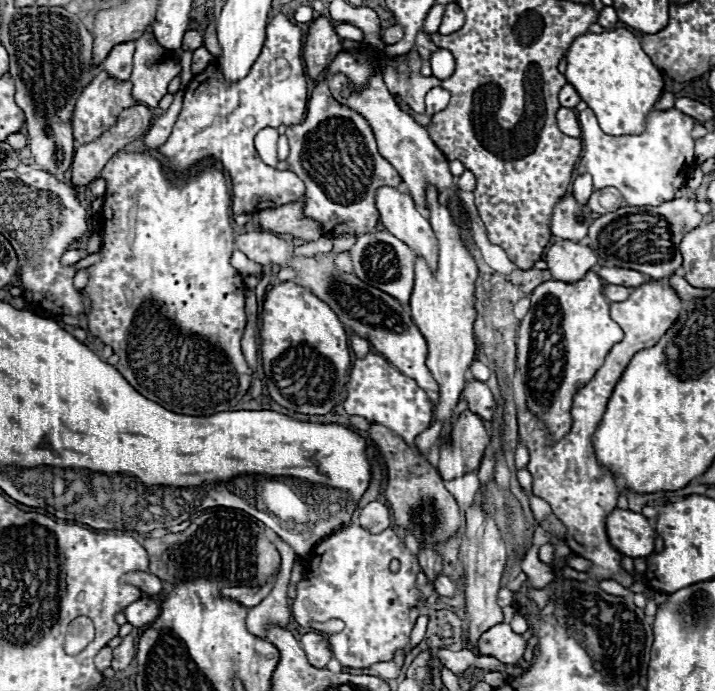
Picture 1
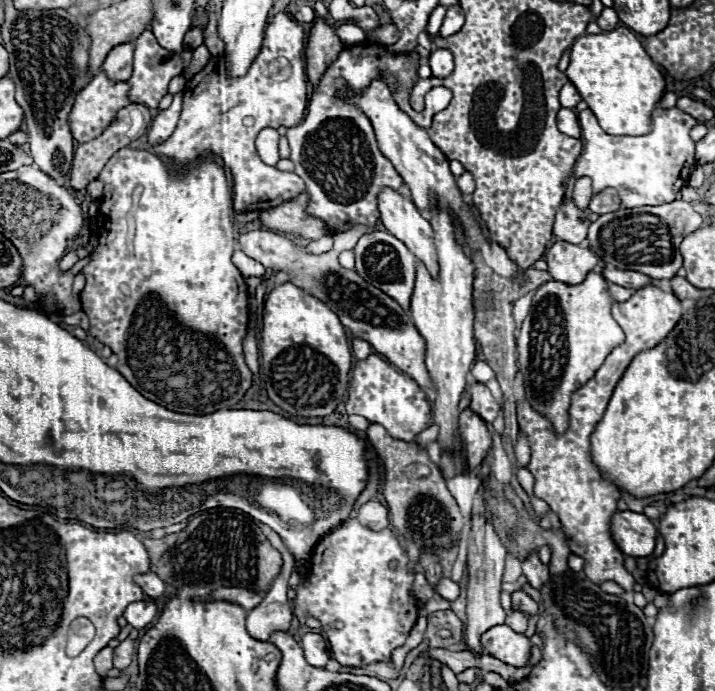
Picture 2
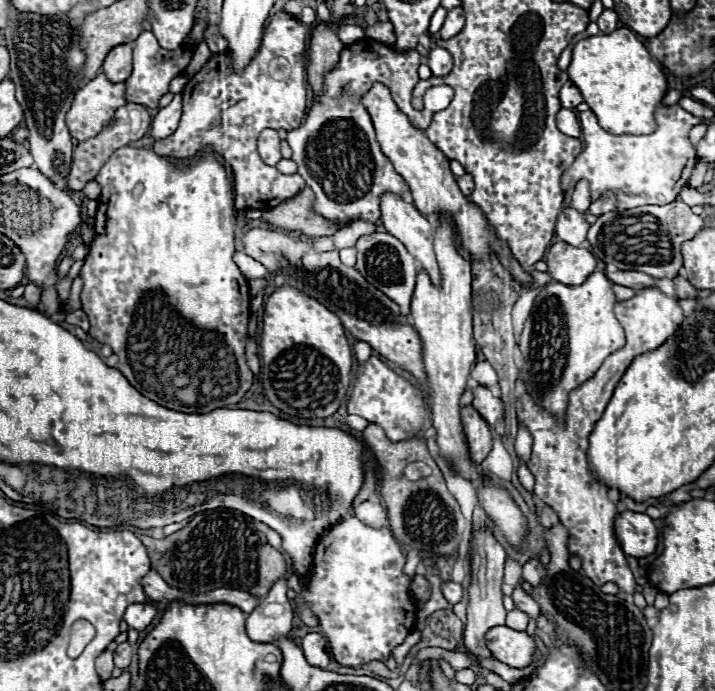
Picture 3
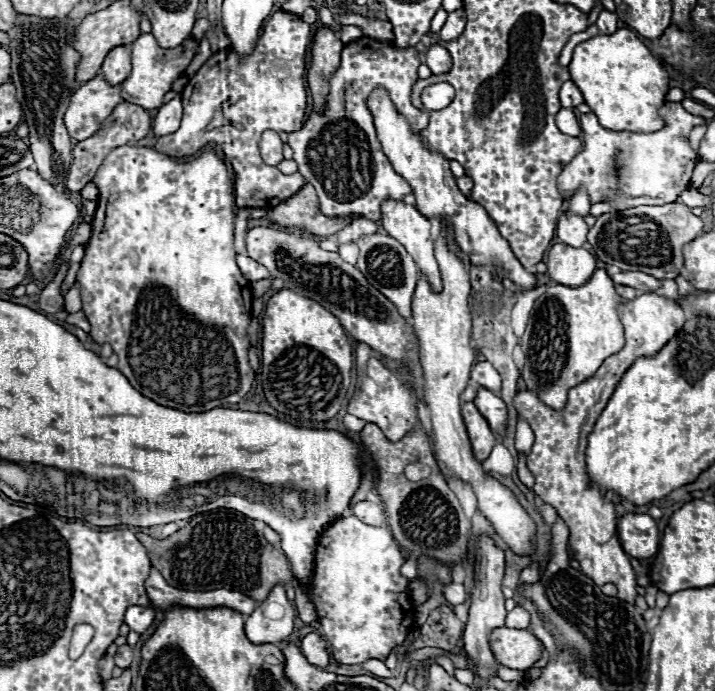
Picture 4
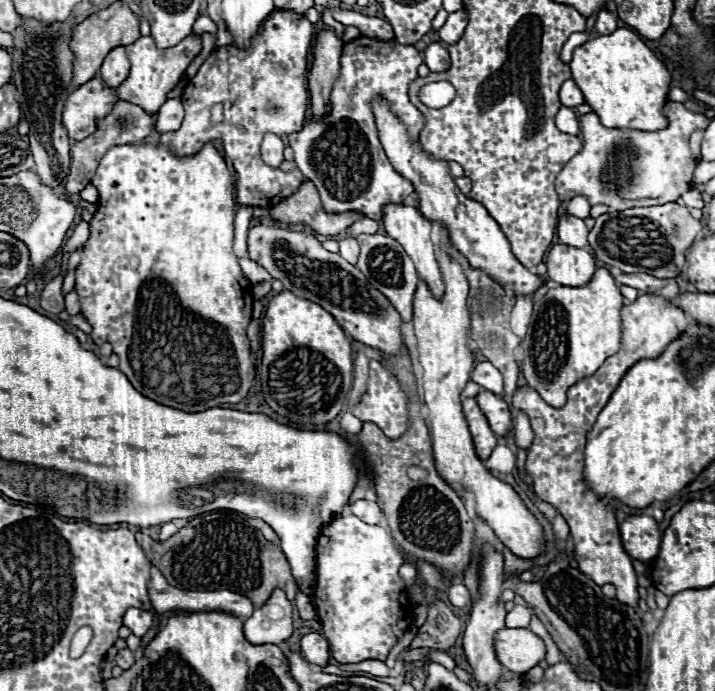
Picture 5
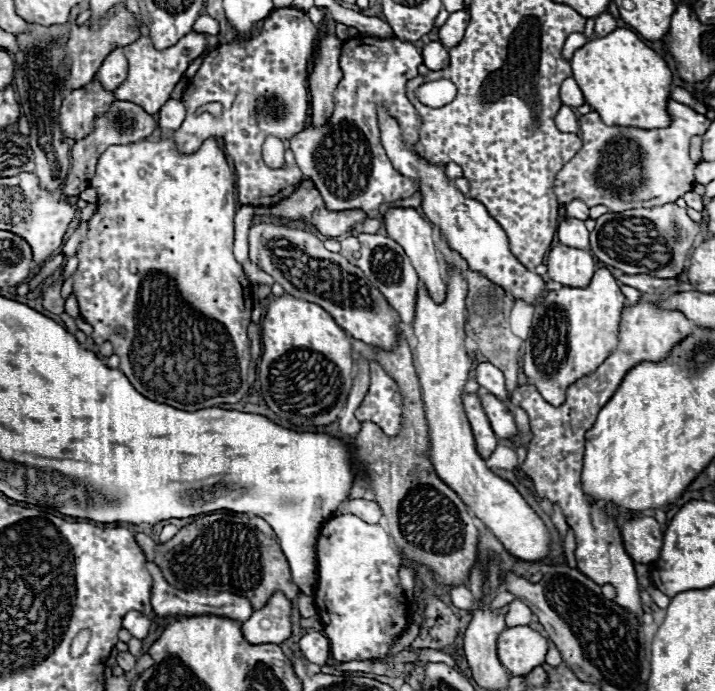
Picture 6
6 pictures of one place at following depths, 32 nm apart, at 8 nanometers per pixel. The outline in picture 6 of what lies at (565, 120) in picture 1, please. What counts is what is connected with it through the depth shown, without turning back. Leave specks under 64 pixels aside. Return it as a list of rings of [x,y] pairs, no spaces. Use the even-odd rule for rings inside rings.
[[[562,106],[556,114],[556,126],[560,132],[570,132],[570,134],[578,134],[578,118],[574,114],[572,108],[568,106]]]

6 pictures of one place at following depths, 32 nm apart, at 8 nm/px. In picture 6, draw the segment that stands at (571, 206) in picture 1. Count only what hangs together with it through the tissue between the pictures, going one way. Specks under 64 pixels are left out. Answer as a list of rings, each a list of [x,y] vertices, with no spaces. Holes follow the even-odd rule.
[[[564,218],[558,226],[558,238],[570,248],[588,248],[588,230],[578,218]]]

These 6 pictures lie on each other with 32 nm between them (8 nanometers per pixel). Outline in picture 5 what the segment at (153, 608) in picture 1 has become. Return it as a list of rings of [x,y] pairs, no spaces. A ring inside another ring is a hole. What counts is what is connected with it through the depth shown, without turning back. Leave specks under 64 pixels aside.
[[[130,608],[124,614],[124,626],[128,626],[136,636],[144,636],[146,630],[152,626],[154,620],[154,612],[152,610],[138,610],[138,608]]]

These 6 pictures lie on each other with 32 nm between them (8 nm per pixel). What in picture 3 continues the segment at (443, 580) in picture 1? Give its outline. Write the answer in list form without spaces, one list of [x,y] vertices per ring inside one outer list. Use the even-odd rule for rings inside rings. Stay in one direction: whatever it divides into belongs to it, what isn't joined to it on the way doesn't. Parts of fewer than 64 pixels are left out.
[[[442,582],[440,588],[442,588],[444,598],[446,598],[450,604],[460,602],[460,598],[462,598],[462,586],[460,586],[460,584],[456,584],[456,582]]]

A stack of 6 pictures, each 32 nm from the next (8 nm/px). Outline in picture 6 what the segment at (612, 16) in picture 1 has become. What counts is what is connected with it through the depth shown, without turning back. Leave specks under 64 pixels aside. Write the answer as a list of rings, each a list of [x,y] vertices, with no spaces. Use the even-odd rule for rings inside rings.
[[[602,12],[600,16],[596,16],[596,28],[594,28],[596,36],[606,36],[606,34],[610,34],[614,30],[616,30],[616,18],[612,14]]]

